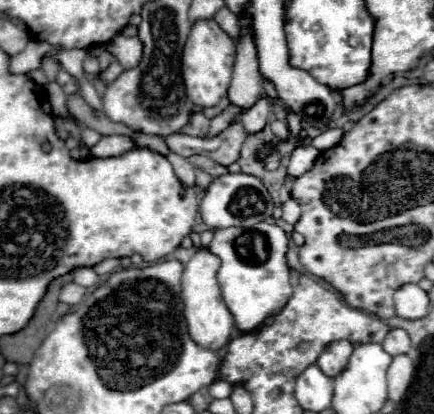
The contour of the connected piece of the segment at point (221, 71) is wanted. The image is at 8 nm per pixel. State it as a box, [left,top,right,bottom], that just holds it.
[181,19,235,107]

